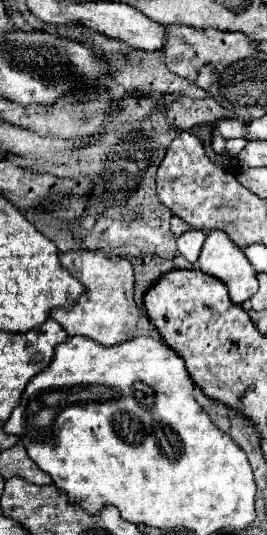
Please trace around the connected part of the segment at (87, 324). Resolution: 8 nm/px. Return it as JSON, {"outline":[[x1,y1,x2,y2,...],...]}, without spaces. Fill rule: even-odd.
{"outline":[[69,252,69,254,61,256,61,262,81,284,85,284,87,292,85,292,85,296,81,296,77,300,73,310,55,310,55,312,51,312,51,318,57,320,69,336,85,336,85,338,91,338,103,346,115,346,115,344,131,340,137,334,137,322,141,316,141,312,135,304,133,264,121,256,105,256,101,252]]}

